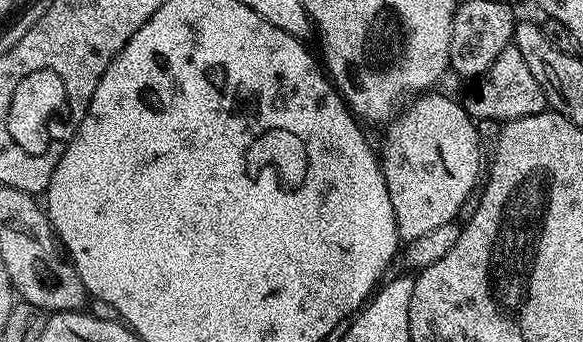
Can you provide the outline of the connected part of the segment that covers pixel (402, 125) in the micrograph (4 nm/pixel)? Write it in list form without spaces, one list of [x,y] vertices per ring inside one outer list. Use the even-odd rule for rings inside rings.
[[[439,92],[418,95],[386,127],[383,154],[381,150],[385,184],[389,188],[397,232],[404,243],[429,236],[433,228],[456,221],[459,209],[468,196],[476,193],[481,178],[481,137],[476,119],[467,113],[462,101],[454,102],[443,94],[435,93]]]

